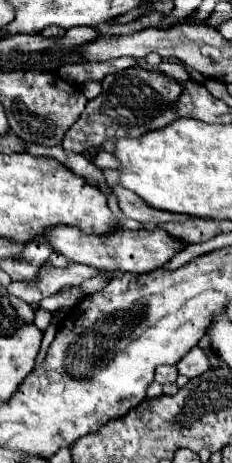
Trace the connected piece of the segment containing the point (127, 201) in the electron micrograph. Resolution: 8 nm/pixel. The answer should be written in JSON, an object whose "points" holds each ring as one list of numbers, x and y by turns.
{"points":[[124,189,124,197,120,197,118,205,126,217,136,219,146,225,158,225,158,223,166,223,166,221,184,221,186,219,186,215,174,215,168,211,158,211,158,209,148,207,144,201,138,199,136,193,132,193,128,189]]}

